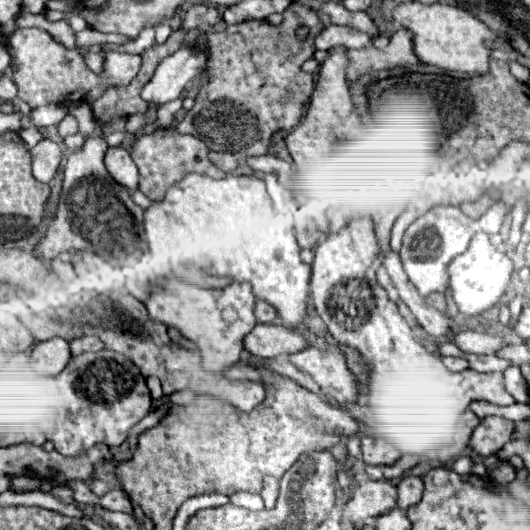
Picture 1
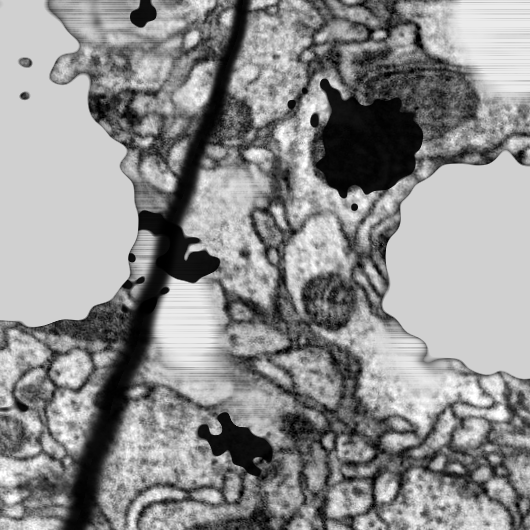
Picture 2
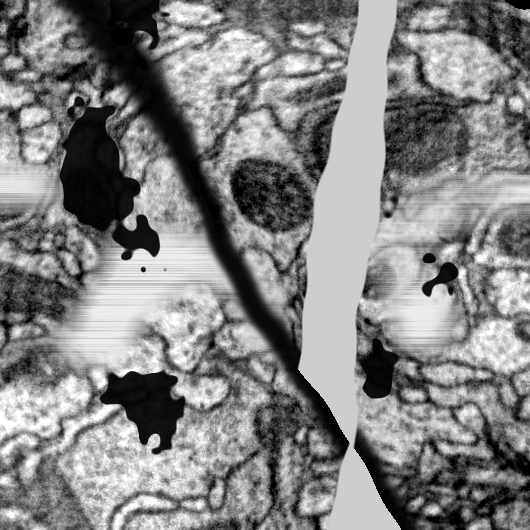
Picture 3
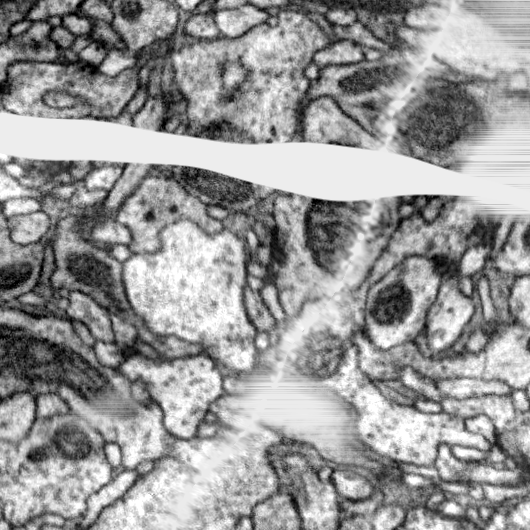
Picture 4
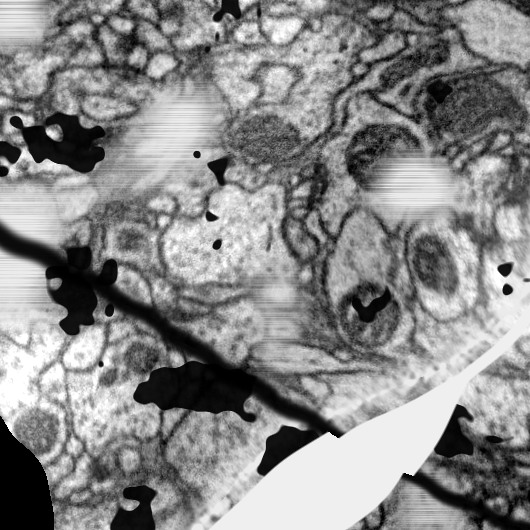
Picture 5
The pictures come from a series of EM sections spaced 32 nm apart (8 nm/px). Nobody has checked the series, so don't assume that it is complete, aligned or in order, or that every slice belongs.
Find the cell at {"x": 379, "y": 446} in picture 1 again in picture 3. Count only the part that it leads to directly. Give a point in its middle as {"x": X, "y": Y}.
{"x": 322, "y": 444}

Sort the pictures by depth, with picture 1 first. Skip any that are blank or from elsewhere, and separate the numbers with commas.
1, 2, 3, 4, 5

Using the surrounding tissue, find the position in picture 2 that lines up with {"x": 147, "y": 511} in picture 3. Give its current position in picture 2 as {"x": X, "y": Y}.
{"x": 159, "y": 503}

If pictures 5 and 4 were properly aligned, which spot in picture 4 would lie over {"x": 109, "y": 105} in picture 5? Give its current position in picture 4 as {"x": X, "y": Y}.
{"x": 68, "y": 98}

